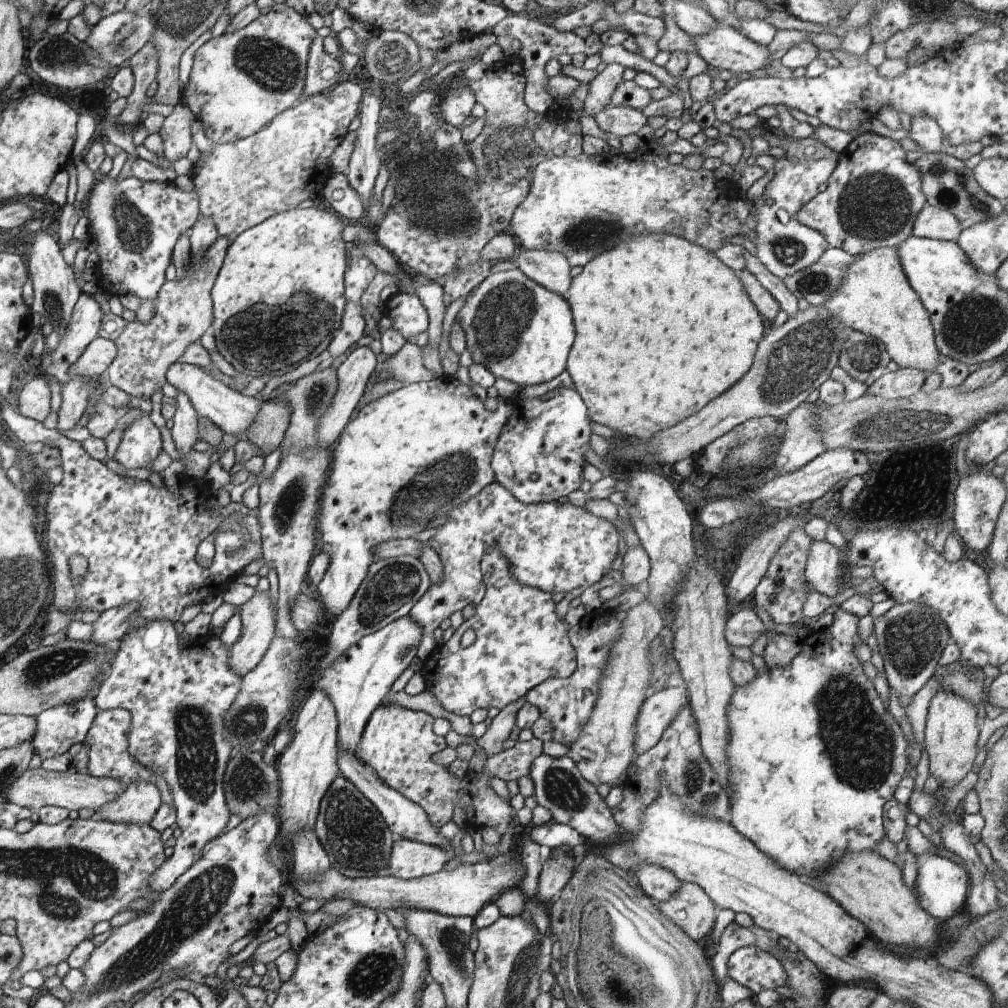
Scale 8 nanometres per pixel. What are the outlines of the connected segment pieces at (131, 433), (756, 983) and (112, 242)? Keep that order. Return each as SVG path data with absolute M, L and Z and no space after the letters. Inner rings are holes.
M142 416L126 428L114 459L126 468L146 468L160 454L160 448L158 428L148 416Z
M742 947L733 952L727 962L727 974L739 984L750 988L754 996L763 990L772 990L787 984L787 974L782 963L775 956L761 951L758 947Z
M136 177L116 182L116 179L96 180L93 189L86 199L86 216L89 218L89 237L96 241L96 252L99 256L97 266L98 283L111 296L135 294L142 300L136 311L137 320L149 323L155 315L154 299L160 294L164 286L164 272L172 262L172 250L178 238L184 235L188 228L194 226L199 213L199 196L193 188L186 192L178 188L173 182L141 181Z

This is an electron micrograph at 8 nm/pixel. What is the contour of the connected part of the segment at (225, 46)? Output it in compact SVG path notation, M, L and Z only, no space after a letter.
M276 3L268 12L268 14L260 15L246 27L243 27L234 32L224 33L217 37L210 38L204 42L195 53L193 67L190 75L190 82L184 94L182 94L181 102L191 108L191 112L204 122L203 128L205 135L213 142L214 145L225 145L246 137L251 137L258 131L261 131L267 124L289 108L296 105L301 99L304 98L303 90L305 87L305 76L307 71L307 58L312 44L312 41L317 37L318 30L316 30L308 20L306 15L296 12L294 8L290 8L286 3Z

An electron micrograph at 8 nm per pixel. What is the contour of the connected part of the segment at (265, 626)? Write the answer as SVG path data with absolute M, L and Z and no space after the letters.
M269 590L264 593L256 591L252 598L242 605L239 613L242 622L241 634L230 648L230 664L232 664L233 671L244 678L247 672L258 666L274 637L274 610L272 610Z

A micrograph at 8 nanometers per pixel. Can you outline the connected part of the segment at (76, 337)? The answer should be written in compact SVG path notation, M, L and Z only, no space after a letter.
M82 293L81 298L78 299L74 307L73 319L69 322L67 331L60 339L57 348L52 354L48 354L46 350L42 354L40 363L38 364L41 374L47 378L56 377L62 385L66 384L72 378L68 374L69 368L80 358L88 344L98 337L103 316L104 314L93 295Z

